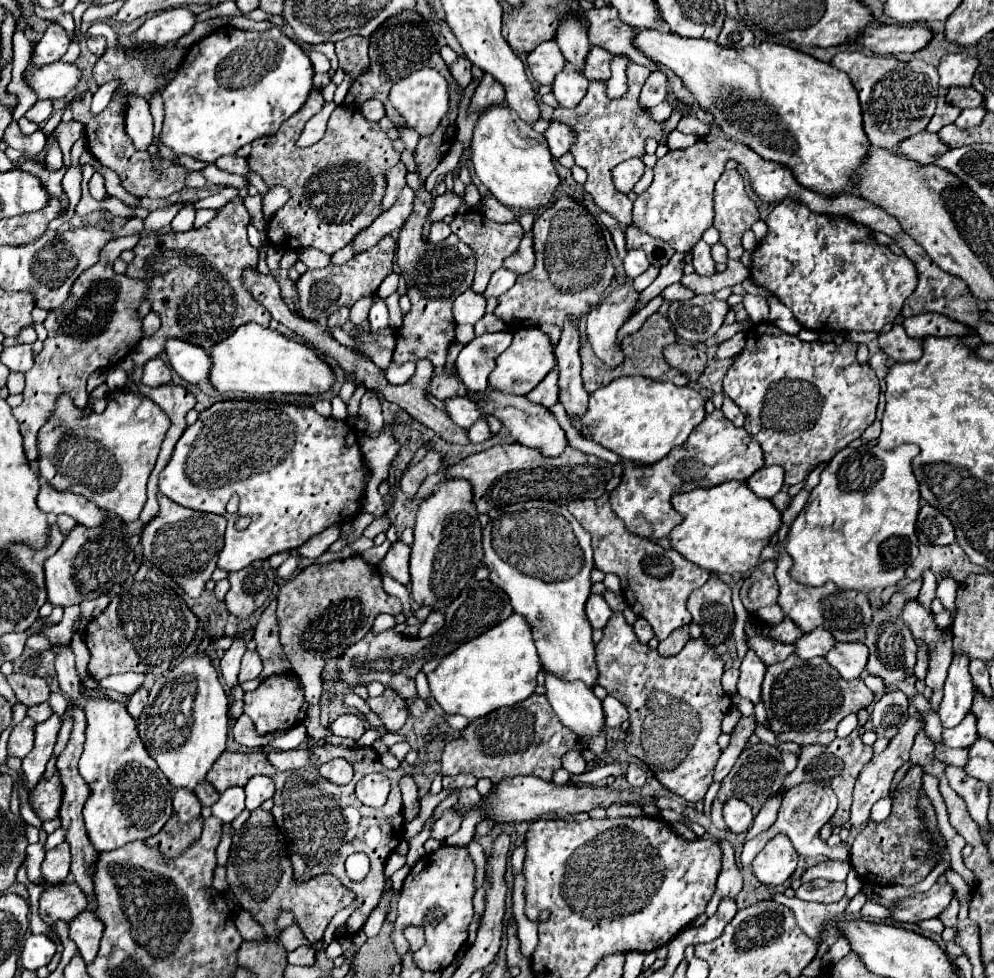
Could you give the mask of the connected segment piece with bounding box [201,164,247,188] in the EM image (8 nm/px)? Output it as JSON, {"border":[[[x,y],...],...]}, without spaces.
{"border":[[[209,164],[201,174],[207,178],[207,182],[215,184],[217,188],[225,188],[225,186],[247,188],[247,182],[245,182],[241,176],[237,176],[237,174],[229,174],[229,172],[223,172],[223,170],[219,170],[215,164]]]}

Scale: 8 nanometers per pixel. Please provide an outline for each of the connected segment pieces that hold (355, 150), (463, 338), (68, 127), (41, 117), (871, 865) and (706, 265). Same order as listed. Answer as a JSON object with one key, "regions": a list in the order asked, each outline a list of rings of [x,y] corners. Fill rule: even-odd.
{"regions":[[[[313,90],[311,96],[307,98],[307,104],[279,128],[273,136],[263,136],[253,142],[253,152],[247,158],[249,168],[257,172],[265,184],[271,186],[285,186],[291,192],[289,202],[275,212],[275,216],[267,224],[267,238],[271,244],[281,244],[287,250],[297,250],[297,248],[317,248],[325,254],[335,254],[341,250],[345,244],[349,244],[355,234],[359,234],[363,228],[367,228],[381,212],[379,204],[385,192],[385,172],[391,168],[391,164],[399,162],[399,152],[393,148],[393,142],[387,136],[387,130],[383,130],[377,122],[369,122],[359,108],[355,106],[337,106],[333,110],[333,116],[327,122],[327,132],[325,136],[309,146],[309,148],[297,148],[295,142],[303,132],[303,126],[311,116],[315,116],[323,108],[323,96]],[[277,236],[283,240],[277,242]]],[[[470,324],[457,325],[455,329],[455,340],[467,344],[475,338],[474,326]]],[[[61,122],[57,128],[57,136],[59,136],[59,148],[63,152],[63,162],[69,168],[71,166],[71,148],[75,144],[75,140],[79,140],[83,136],[83,126],[79,122]]],[[[43,100],[43,102],[35,102],[35,104],[27,110],[25,118],[31,120],[31,122],[35,122],[35,124],[43,124],[45,120],[49,120],[51,112],[53,112],[53,102],[51,102],[51,100]]],[[[911,766],[907,776],[899,782],[895,790],[893,810],[885,822],[869,820],[865,828],[859,832],[851,846],[851,864],[859,874],[861,882],[889,886],[913,886],[923,880],[935,866],[935,844],[931,844],[931,836],[923,832],[923,818],[917,808],[917,794],[921,788],[923,770],[919,766]]],[[[699,240],[693,248],[693,266],[699,276],[713,276],[715,274],[715,262],[711,260],[709,244]]]]}

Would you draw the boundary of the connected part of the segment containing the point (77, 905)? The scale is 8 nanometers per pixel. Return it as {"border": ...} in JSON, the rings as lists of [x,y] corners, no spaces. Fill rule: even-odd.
{"border":[[[75,882],[47,886],[39,898],[39,916],[47,924],[55,924],[57,920],[69,922],[83,910],[87,910],[87,898],[83,898],[83,892]]]}

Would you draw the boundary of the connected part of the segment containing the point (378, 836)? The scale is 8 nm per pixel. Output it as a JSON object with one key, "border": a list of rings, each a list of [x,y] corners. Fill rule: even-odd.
{"border":[[[325,744],[325,746],[319,746],[319,748],[311,748],[311,752],[315,752],[315,758],[321,764],[333,760],[337,756],[345,758],[355,770],[353,780],[347,786],[337,786],[337,784],[325,782],[319,776],[317,768],[301,768],[301,770],[295,770],[295,772],[279,772],[279,770],[273,770],[271,762],[261,752],[251,752],[251,754],[223,752],[219,756],[219,760],[215,760],[211,770],[207,772],[207,780],[211,782],[211,786],[219,794],[225,792],[231,786],[239,786],[241,776],[245,778],[245,780],[241,780],[241,786],[255,774],[267,774],[269,778],[275,780],[277,792],[275,792],[275,806],[273,806],[271,814],[275,816],[279,830],[283,832],[283,836],[289,842],[289,856],[291,856],[291,864],[295,868],[297,880],[309,880],[309,878],[319,876],[323,872],[331,872],[341,880],[341,884],[345,888],[353,890],[357,894],[357,900],[359,900],[359,910],[357,910],[357,920],[349,920],[349,934],[355,934],[367,922],[367,916],[371,914],[371,910],[379,904],[379,898],[381,898],[383,888],[385,888],[383,864],[385,864],[387,856],[403,840],[405,820],[403,820],[403,808],[401,808],[401,790],[397,788],[397,782],[403,776],[403,770],[401,768],[391,770],[391,772],[385,770],[373,748],[347,750],[347,748],[341,748],[341,746]],[[371,772],[381,772],[391,782],[387,804],[383,808],[363,806],[355,798],[355,784]],[[355,852],[367,854],[369,862],[371,862],[369,874],[359,882],[349,880],[349,876],[345,872],[345,860],[347,860],[349,854],[355,854]]]}

